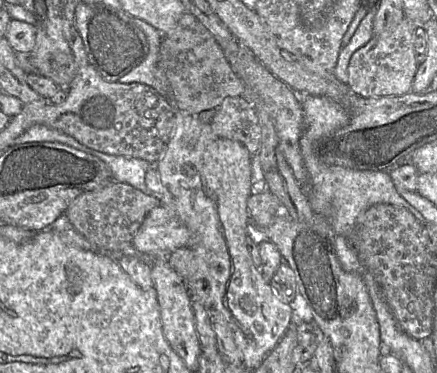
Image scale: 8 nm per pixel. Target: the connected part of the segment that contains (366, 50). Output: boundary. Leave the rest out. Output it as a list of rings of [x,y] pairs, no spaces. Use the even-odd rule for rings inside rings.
[[[404,17],[395,27],[378,35],[352,55],[348,66],[348,85],[363,98],[400,96],[411,92],[418,63],[415,58],[414,42],[418,26]]]

